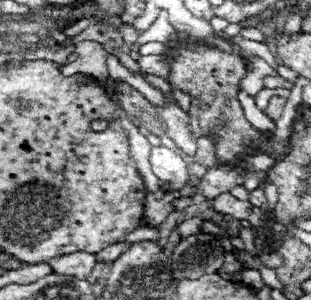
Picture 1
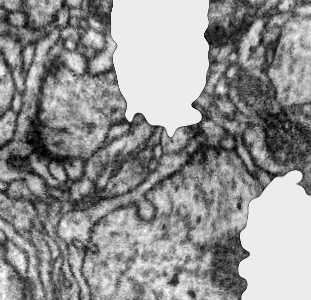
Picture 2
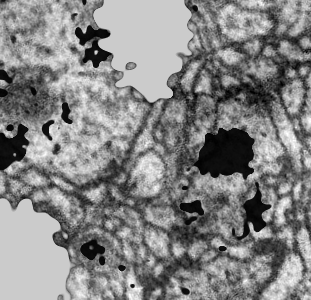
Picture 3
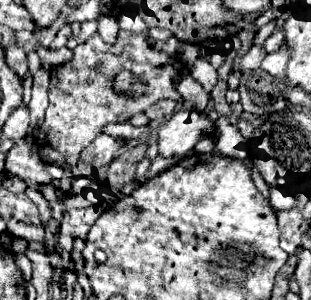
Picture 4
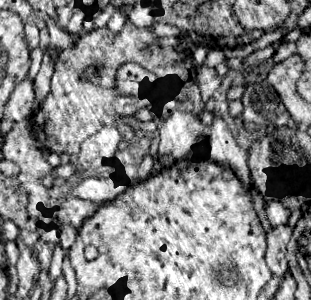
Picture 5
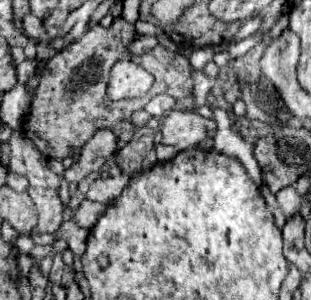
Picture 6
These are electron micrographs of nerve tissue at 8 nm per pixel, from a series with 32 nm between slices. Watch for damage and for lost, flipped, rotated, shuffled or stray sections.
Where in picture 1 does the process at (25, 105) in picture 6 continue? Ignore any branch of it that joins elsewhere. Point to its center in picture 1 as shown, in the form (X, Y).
(198, 6)

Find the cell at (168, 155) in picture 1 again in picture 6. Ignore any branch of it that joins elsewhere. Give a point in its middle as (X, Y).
(187, 130)

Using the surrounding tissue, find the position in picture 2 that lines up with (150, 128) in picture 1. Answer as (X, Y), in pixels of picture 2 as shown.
(146, 161)

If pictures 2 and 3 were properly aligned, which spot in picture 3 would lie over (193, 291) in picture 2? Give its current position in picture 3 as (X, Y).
(54, 53)

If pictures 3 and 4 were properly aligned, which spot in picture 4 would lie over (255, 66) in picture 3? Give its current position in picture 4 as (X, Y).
(27, 170)

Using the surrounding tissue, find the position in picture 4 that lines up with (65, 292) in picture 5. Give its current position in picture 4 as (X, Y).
(82, 297)

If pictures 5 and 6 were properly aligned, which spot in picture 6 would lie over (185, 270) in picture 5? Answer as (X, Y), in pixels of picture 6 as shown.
(200, 267)

